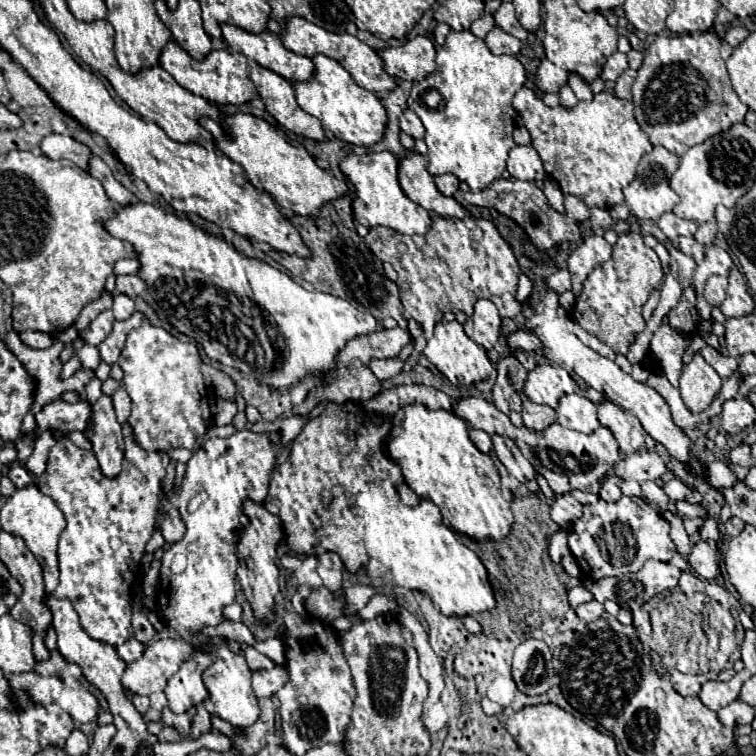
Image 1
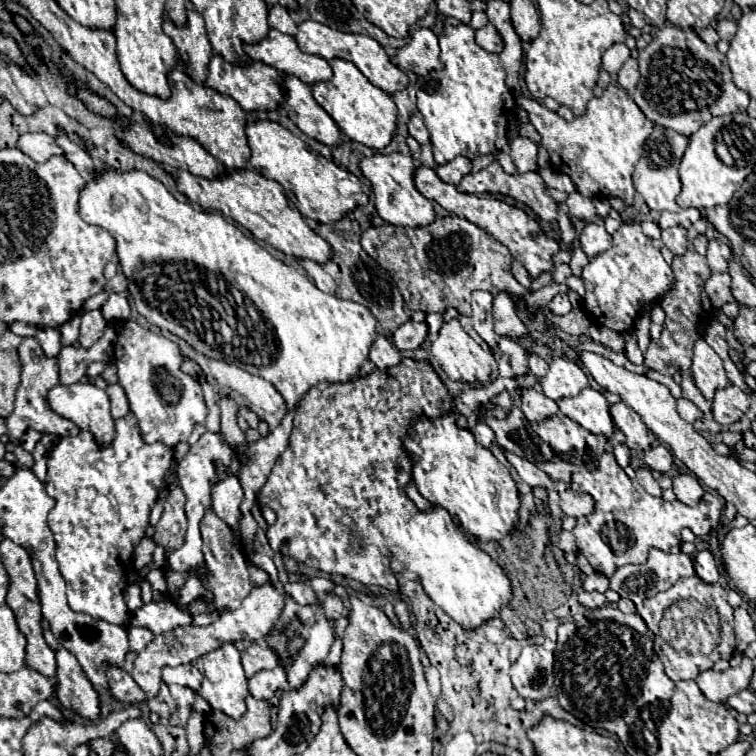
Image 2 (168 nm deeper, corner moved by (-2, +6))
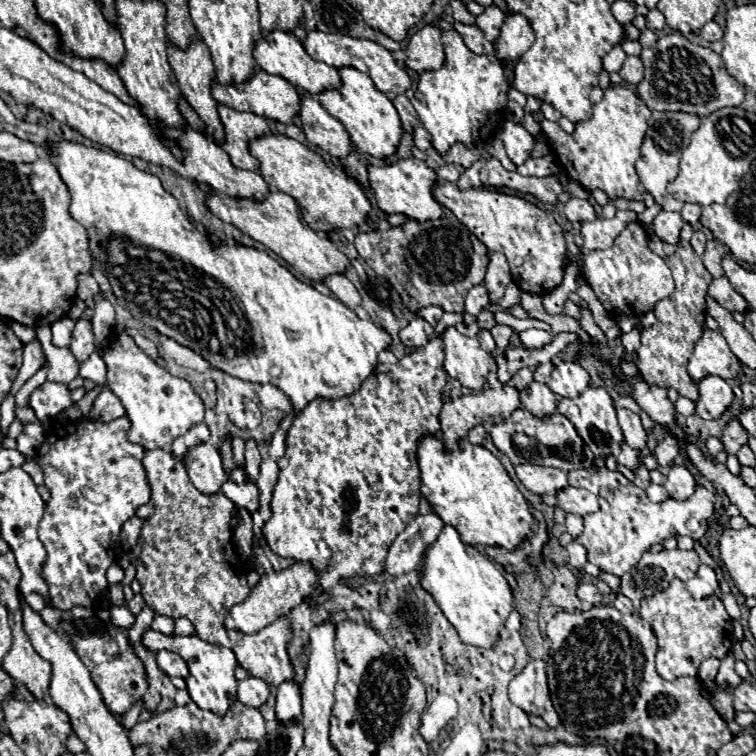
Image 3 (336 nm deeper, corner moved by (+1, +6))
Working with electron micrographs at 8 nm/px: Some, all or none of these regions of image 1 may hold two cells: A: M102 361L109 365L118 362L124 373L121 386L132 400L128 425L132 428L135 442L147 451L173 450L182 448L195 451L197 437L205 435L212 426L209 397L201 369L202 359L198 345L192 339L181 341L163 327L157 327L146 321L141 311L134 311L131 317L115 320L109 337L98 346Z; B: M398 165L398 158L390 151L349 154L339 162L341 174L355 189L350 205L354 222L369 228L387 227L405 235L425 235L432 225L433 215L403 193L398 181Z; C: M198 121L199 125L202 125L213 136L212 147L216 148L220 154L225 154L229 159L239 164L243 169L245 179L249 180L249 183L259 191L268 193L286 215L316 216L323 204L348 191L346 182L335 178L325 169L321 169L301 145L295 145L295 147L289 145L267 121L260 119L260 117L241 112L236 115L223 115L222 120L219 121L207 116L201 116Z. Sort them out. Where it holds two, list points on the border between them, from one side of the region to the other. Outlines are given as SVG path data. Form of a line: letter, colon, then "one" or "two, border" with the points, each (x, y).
A: two, border (146, 321), (134, 328), (126, 336), (118, 356), (118, 361)
B: one
C: one

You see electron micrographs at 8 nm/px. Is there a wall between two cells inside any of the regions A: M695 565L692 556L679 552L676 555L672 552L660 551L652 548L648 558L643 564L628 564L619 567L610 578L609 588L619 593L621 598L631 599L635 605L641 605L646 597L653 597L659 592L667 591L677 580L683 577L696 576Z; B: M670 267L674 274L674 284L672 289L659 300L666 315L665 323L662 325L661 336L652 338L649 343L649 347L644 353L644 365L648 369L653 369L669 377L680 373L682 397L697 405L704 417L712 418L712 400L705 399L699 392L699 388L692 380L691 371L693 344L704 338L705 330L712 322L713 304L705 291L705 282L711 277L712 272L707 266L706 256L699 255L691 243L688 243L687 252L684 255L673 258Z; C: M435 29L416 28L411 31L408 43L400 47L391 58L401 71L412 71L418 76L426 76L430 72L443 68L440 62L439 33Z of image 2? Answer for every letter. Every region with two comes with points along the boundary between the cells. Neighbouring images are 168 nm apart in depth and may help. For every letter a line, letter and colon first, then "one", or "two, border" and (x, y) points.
A: one
B: one
C: one

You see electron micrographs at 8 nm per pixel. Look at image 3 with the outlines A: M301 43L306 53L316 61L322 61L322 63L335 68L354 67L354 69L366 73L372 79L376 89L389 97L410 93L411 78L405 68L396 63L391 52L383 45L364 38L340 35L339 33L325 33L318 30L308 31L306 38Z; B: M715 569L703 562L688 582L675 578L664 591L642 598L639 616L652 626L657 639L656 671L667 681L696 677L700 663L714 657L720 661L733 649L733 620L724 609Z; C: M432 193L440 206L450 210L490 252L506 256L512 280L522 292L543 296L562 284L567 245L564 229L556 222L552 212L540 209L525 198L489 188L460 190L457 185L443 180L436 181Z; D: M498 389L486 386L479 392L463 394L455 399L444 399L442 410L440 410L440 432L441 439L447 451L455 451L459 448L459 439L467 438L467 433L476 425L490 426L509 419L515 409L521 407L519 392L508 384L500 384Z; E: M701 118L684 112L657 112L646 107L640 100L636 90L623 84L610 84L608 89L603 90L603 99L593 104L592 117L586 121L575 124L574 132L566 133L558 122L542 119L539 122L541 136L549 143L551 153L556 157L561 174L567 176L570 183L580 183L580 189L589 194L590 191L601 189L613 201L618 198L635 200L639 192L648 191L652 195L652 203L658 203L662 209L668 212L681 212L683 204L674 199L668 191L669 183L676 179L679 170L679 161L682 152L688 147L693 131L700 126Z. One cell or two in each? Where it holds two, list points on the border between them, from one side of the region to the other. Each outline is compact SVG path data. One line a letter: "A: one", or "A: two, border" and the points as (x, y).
A: one
B: two, border (686, 582), (687, 590), (696, 598), (709, 594), (719, 595)
C: one
D: one
E: two, border (651, 111), (641, 142), (640, 155), (634, 164), (641, 188)

